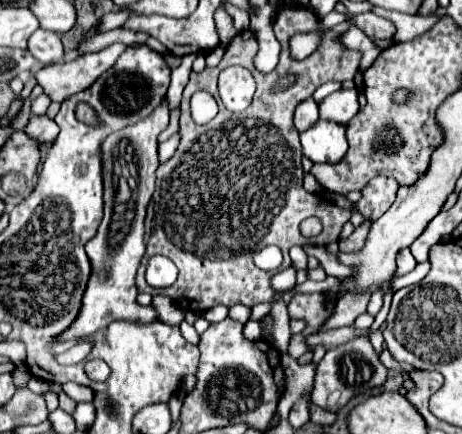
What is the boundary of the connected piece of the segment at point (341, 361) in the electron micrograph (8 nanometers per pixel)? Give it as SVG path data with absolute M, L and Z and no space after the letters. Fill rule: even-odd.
M361 336L326 352L316 367L311 400L329 412L337 412L355 394L365 394L375 386L381 386L385 380L387 380L387 368L381 364L371 342Z

